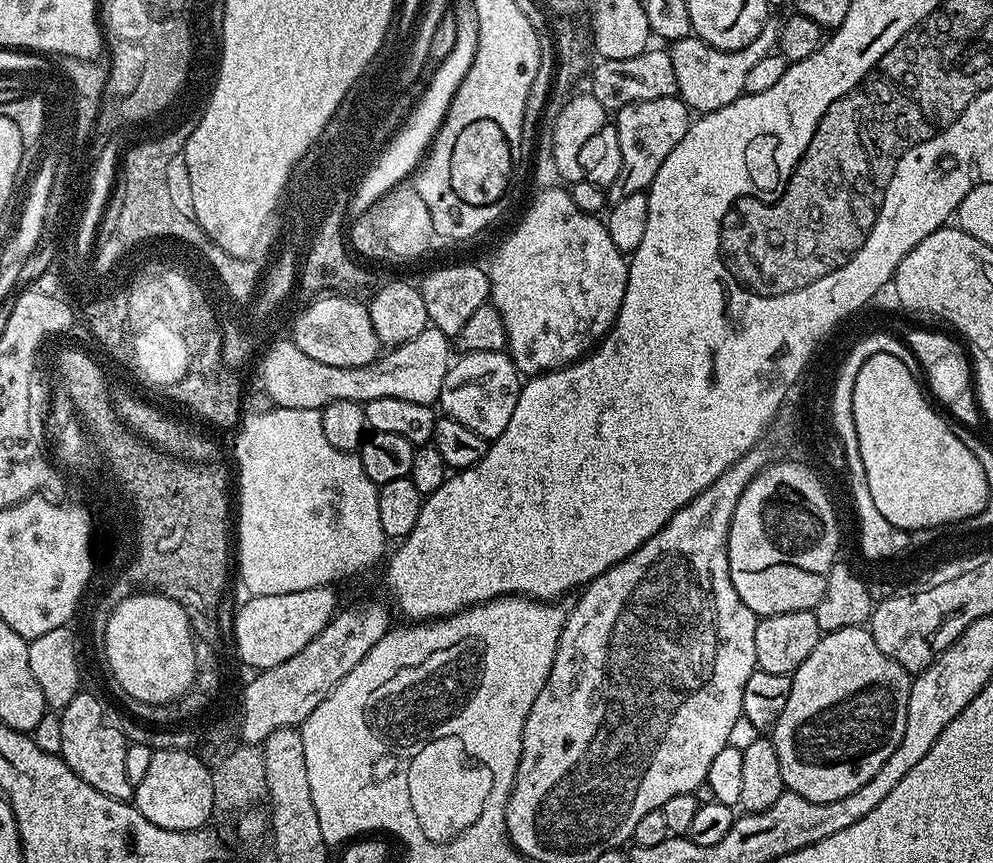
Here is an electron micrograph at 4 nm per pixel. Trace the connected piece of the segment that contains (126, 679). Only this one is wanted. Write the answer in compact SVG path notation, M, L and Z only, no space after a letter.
M137 594L130 597L126 597L124 601L120 604L115 605L111 609L112 613L106 616L106 626L105 626L105 642L102 649L102 655L108 659L108 668L112 671L112 676L116 679L116 684L121 688L121 693L124 696L129 696L130 698L138 698L141 702L156 703L156 704L171 704L174 700L179 700L189 688L193 687L196 683L196 650L198 647L197 641L193 637L193 632L191 626L188 624L187 612L182 605L178 602L172 602L170 598L160 596L160 595L143 595Z

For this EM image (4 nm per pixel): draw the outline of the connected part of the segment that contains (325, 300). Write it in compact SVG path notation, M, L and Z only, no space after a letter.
M325 294L321 300L313 302L309 308L300 312L300 317L292 324L290 338L302 350L302 354L310 354L318 362L326 362L334 366L357 368L366 366L377 359L382 345L374 334L374 326L370 322L368 304L359 304L348 294Z

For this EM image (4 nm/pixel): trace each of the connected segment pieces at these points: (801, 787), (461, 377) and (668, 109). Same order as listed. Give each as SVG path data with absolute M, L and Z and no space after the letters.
M864 626L823 633L818 646L814 646L814 650L810 650L806 662L802 662L802 666L798 666L798 670L793 672L791 677L790 698L786 698L786 707L783 708L778 722L770 729L770 739L778 754L778 766L782 766L782 782L787 791L798 794L810 802L822 802L823 804L838 802L838 798L846 798L846 794L854 794L854 790L866 786L866 782L870 782L870 778L874 778L874 774L878 774L878 770L882 770L882 766L888 761L890 754L894 754L898 742L902 742L902 730L906 730L906 702L910 698L913 677L905 668L898 666L898 662L894 662L894 658L886 658L886 654L882 654L882 650L878 650L871 631Z
M507 351L465 352L448 369L438 408L443 415L454 418L454 422L462 422L462 426L491 442L497 440L510 423L510 414L514 414L514 406L518 406L521 387L521 373L517 372Z
M679 95L666 98L650 98L642 102L630 102L615 109L614 129L618 134L622 152L621 170L611 185L606 188L606 200L609 205L622 202L630 194L647 192L654 182L662 162L686 134L690 123L690 109Z

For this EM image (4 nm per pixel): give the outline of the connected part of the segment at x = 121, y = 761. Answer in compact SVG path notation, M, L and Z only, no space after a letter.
M82 690L60 713L60 725L62 726L62 750L59 755L68 763L70 770L82 778L82 782L90 782L94 790L106 794L115 800L131 801L134 796L134 780L128 777L128 749L130 744L124 739L123 734L114 728L104 713L105 701L100 701L94 693Z

